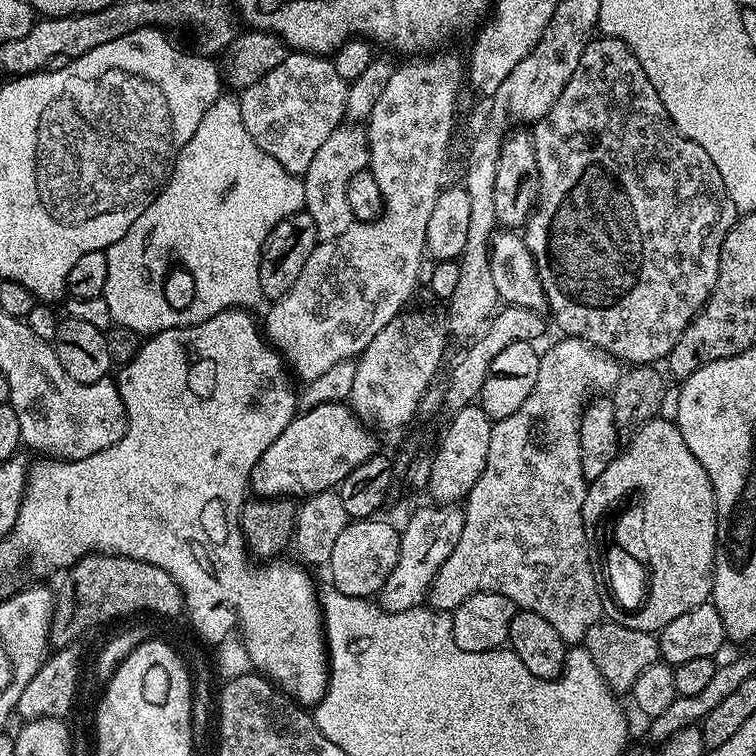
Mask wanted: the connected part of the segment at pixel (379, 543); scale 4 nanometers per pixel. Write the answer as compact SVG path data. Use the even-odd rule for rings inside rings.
M349 519L342 534L338 534L338 539L334 542L334 551L330 554L330 562L326 565L326 572L332 575L331 587L342 594L375 597L382 590L386 578L390 578L394 566L398 566L401 529L395 528L388 520L380 519Z

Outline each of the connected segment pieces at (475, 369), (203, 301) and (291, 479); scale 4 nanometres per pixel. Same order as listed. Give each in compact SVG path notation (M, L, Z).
M504 306L499 309L484 325L482 331L471 341L472 344L460 356L460 361L452 368L448 376L448 389L443 389L442 404L449 413L465 408L467 404L479 401L480 391L490 374L490 362L510 346L510 342L539 341L539 336L544 332L544 319L541 313L515 306Z
M232 94L219 96L210 106L210 110L206 110L202 122L198 122L198 130L194 130L194 138L190 138L190 142L177 156L176 163L168 179L165 180L164 187L154 198L154 202L150 206L146 206L146 210L133 222L130 230L126 230L126 234L122 234L122 238L118 238L118 242L114 242L106 250L106 286L103 297L106 306L110 306L112 323L126 330L134 330L141 337L147 338L154 332L171 328L185 328L201 324L214 314L222 314L231 308L256 310L256 307L264 300L262 286L258 282L260 257L273 235L271 232L284 219L285 223L304 207L303 179L297 173L286 171L279 162L270 158L270 154L266 154L256 145L254 138L250 138L246 126L242 126L242 110L239 99L235 95L228 95Z
M344 402L303 409L292 419L290 426L286 426L270 446L266 446L262 458L254 462L251 495L266 500L307 498L339 489L350 470L377 455L377 433L368 432L368 428L369 425Z

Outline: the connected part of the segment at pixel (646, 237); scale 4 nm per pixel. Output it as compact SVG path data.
M597 35L586 46L586 50L582 50L582 62L578 62L578 70L570 74L566 90L558 94L558 102L550 106L546 115L536 121L530 135L538 158L540 193L536 199L536 207L532 209L528 223L522 229L522 235L532 260L536 263L544 297L548 299L547 311L552 312L565 337L585 340L598 351L605 352L607 356L612 356L625 365L652 366L657 362L667 361L670 350L674 350L686 326L690 326L692 319L710 298L714 282L718 282L722 242L726 242L726 234L730 234L738 219L734 202L722 182L722 174L718 174L718 166L710 162L710 154L706 154L706 150L702 150L698 142L690 142L690 138L686 138L676 129L670 114L666 114L666 106L662 106L662 98L658 98L658 90L650 82L650 78L646 78L646 70L642 70L630 46L613 36Z

